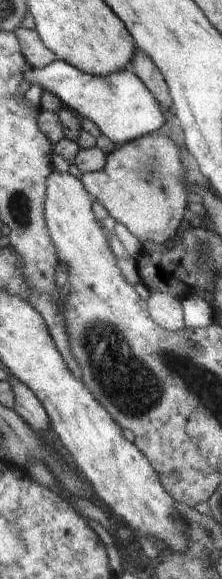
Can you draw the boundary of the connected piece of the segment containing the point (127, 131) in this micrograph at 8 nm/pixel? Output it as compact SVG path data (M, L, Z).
M54 59L42 68L26 63L22 71L23 86L39 86L44 92L57 96L64 107L68 107L81 118L89 118L104 136L121 147L150 132L156 132L165 124L165 113L146 85L132 70L126 68L119 73L101 77L77 70L64 60Z

